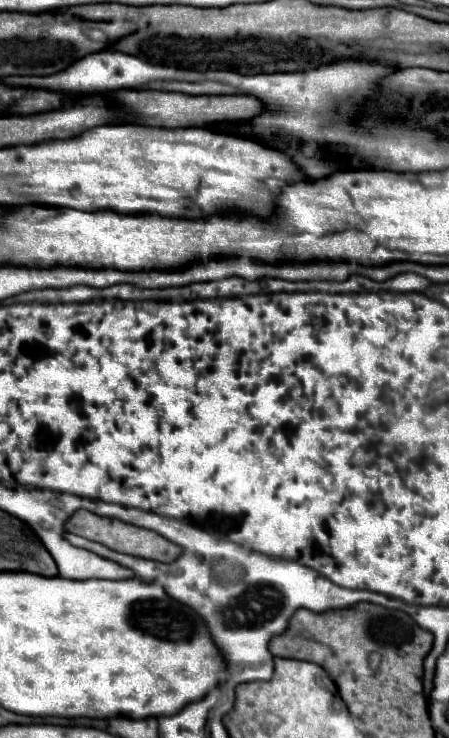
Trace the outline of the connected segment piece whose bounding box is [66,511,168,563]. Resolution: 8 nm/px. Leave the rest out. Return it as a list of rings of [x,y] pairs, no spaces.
[[[76,511],[76,515],[72,515],[72,519],[68,521],[66,529],[70,533],[74,533],[74,535],[80,535],[80,537],[86,537],[86,539],[92,539],[92,541],[98,541],[98,543],[104,543],[106,547],[112,545],[110,549],[114,549],[114,551],[166,563],[166,541],[168,539],[164,539],[162,535],[158,535],[154,531],[140,529],[140,527],[134,527],[134,525],[124,523],[124,521],[118,521],[118,519],[100,517],[100,515],[90,513],[90,511]]]

